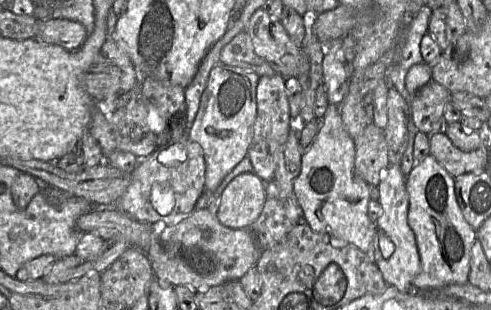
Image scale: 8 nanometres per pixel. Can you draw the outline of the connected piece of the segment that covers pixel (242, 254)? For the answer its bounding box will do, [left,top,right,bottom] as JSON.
[147,204,261,292]

